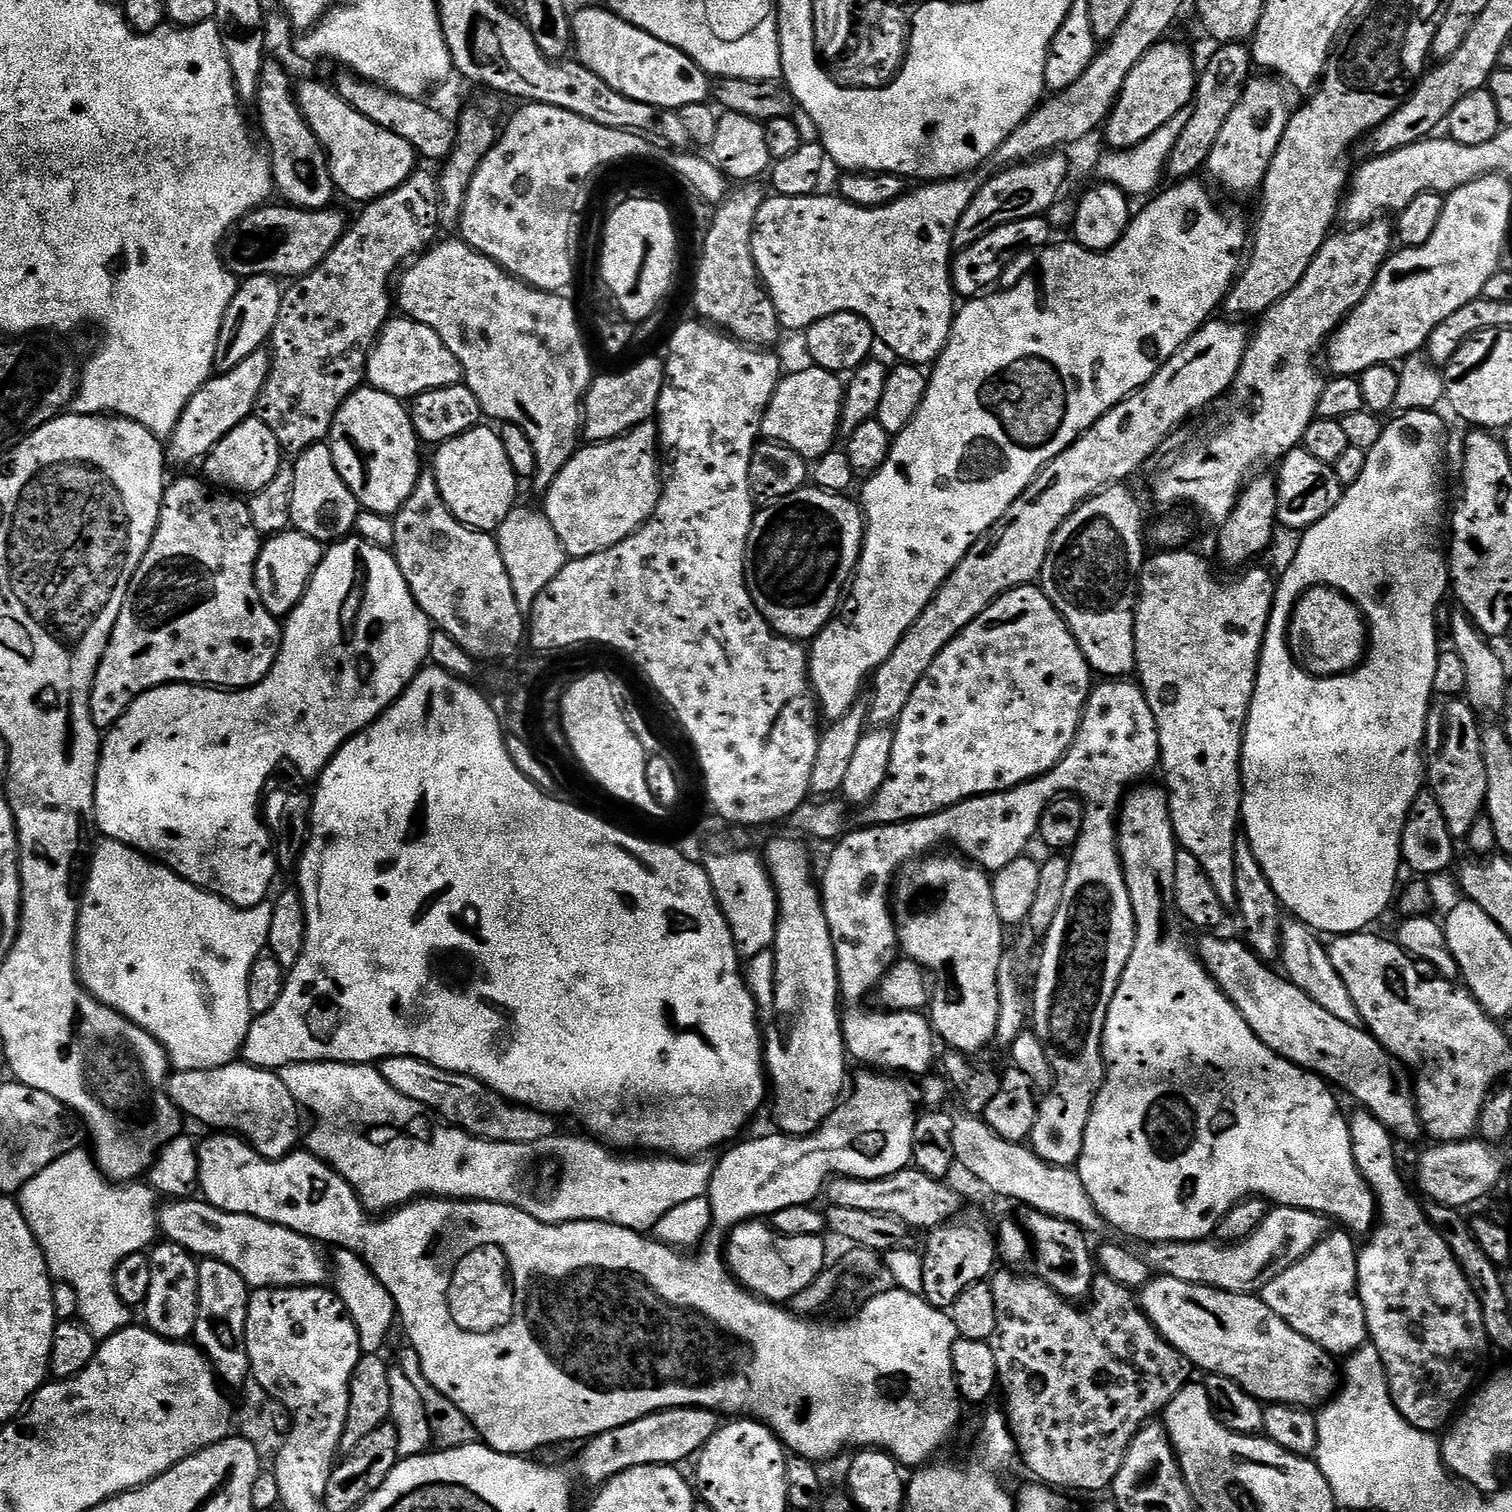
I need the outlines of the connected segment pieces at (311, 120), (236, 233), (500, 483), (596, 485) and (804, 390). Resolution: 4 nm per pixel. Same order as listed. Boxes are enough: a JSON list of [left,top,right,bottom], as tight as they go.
[[296,80,417,202],[220,202,350,278],[430,427,518,534],[542,423,662,560],[760,366,845,462]]

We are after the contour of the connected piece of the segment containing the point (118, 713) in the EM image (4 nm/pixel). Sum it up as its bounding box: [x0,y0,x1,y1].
[90,476,282,730]

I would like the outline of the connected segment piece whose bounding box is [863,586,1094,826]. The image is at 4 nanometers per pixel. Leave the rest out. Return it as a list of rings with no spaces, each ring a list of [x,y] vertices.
[[[1025,586],[1012,588],[1004,592],[997,600],[970,626],[966,626],[949,642],[934,658],[934,666],[926,670],[922,682],[914,694],[910,694],[910,702],[906,702],[906,710],[902,710],[899,720],[894,725],[894,750],[890,754],[890,770],[886,774],[886,782],[882,782],[882,790],[872,799],[871,804],[863,809],[863,823],[868,826],[878,824],[900,824],[903,820],[917,820],[923,816],[935,816],[943,808],[954,806],[963,800],[969,800],[971,796],[985,796],[991,792],[1005,792],[1007,788],[1017,788],[1025,784],[1027,780],[1038,778],[1046,774],[1070,750],[1074,738],[1078,734],[1080,719],[1084,713],[1084,707],[1088,701],[1088,695],[1094,687],[1094,673],[1091,666],[1086,662],[1074,634],[1068,629],[1068,623],[1060,617],[1058,610],[1046,598],[1043,588],[1039,586]]]

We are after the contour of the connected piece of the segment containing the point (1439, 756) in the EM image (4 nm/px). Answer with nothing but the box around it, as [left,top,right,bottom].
[1424,696,1486,842]

